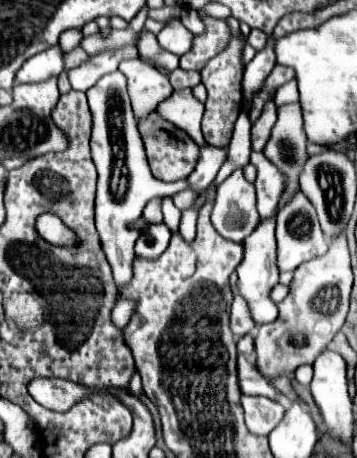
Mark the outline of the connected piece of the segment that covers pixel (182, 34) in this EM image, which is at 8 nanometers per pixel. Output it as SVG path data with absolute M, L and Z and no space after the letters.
M170 20L168 26L156 36L158 38L158 44L160 48L164 48L166 52L172 52L172 54L186 54L190 48L192 48L192 38L194 34L188 32L180 20Z

